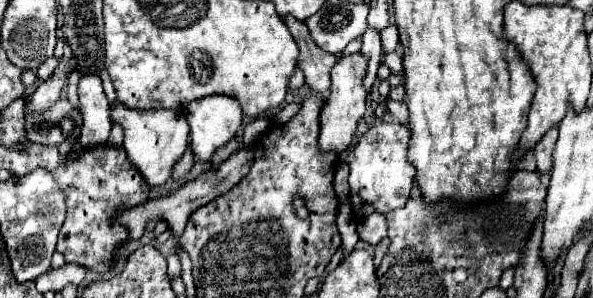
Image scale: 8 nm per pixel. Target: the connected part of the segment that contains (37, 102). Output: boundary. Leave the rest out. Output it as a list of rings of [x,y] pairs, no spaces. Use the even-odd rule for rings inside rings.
[[[61,60],[61,64],[57,66],[55,74],[41,82],[35,92],[27,98],[27,106],[25,106],[25,114],[31,114],[31,112],[45,112],[47,108],[51,108],[59,96],[61,96],[61,90],[65,86],[65,78],[67,78],[67,72],[75,68],[75,60]]]

